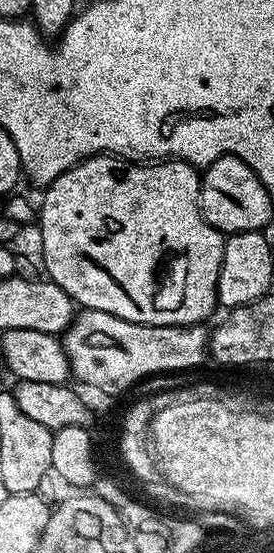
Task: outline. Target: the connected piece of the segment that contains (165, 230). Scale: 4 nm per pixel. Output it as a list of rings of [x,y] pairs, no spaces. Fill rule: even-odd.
[[[97,154],[94,158],[84,158],[71,170],[66,170],[61,176],[57,176],[57,180],[53,180],[51,185],[42,191],[43,203],[38,203],[37,206],[37,227],[39,226],[39,242],[43,245],[43,266],[47,269],[46,277],[50,281],[57,283],[65,293],[67,293],[72,302],[78,304],[85,310],[100,310],[101,312],[109,312],[113,316],[121,316],[121,320],[129,320],[136,322],[142,326],[198,326],[206,323],[207,317],[210,316],[214,310],[217,310],[217,280],[221,272],[221,264],[223,263],[223,244],[225,241],[224,235],[217,228],[213,228],[205,220],[202,210],[199,208],[199,184],[201,181],[201,174],[196,167],[189,165],[187,162],[178,160],[159,160],[154,164],[140,164],[135,160],[128,160],[120,158],[114,154]]]

